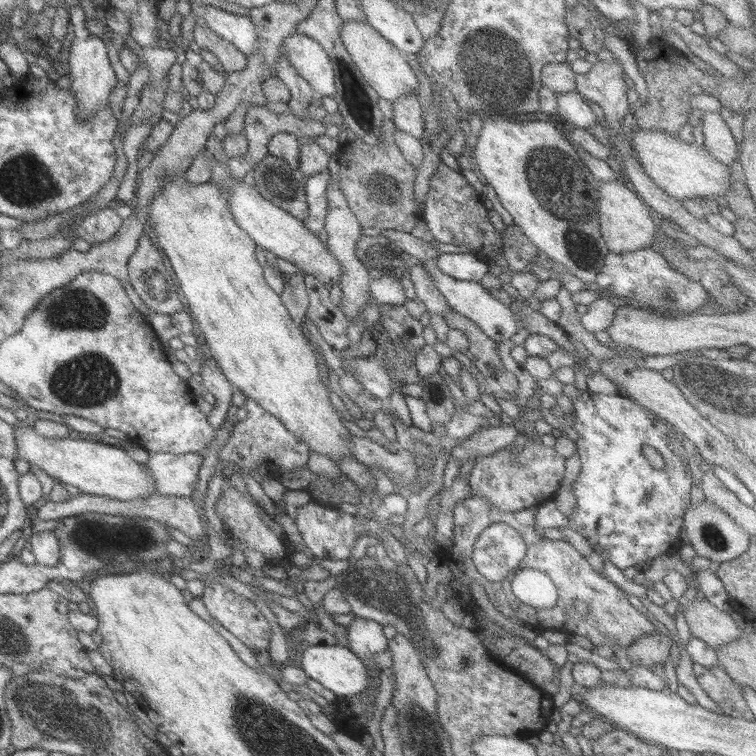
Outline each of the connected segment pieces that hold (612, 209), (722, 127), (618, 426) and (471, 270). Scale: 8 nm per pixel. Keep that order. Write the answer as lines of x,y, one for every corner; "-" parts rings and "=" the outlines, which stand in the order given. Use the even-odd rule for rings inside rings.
617,180
600,182
598,190
598,227
608,253
623,255
651,247
659,228
653,224
649,207
624,184
=
719,112
699,114
702,128
703,148
721,164
729,165
735,158
737,147
729,126
719,117
=
589,390
579,391
577,396
572,399
573,411
572,416
575,416
575,420
572,423
572,430
576,435
576,440
574,441
575,450
577,452
577,457
579,458
580,463
580,472
578,476
573,481
571,485
571,494
573,494
573,498
575,498
575,507
571,509
571,515
567,517
568,520
568,528
577,530
583,538
587,541
587,544
593,549
593,552
597,552
600,554
603,553
603,557
610,560
611,564
614,565
617,569
623,570
629,567
633,567
635,564
639,564
641,562
645,562
646,560
650,560
655,558
655,556
659,556
663,553
672,553
678,550
678,548
682,545
682,518
683,511
687,509
687,506
690,504
690,490
691,490
691,481
692,478
690,476
690,471
688,468
688,462
686,460
681,460
679,456
675,456
673,452
667,447
667,437
671,437
673,439
677,439
677,441
682,441
683,437
681,434
677,434
677,432
669,425
663,422
663,420
659,420
655,417
657,422
653,422
651,420
652,416
654,416
649,411
646,411
642,406
639,406
637,403
634,403
628,397
621,397
621,395
603,395
602,393
592,393
-
643,446
649,446
653,448
661,458
663,458
663,462
665,462
665,467
663,470
657,471
647,463
647,459
641,455
641,448
=
440,253
435,258
436,267
457,280
479,283
487,274
488,265
473,253

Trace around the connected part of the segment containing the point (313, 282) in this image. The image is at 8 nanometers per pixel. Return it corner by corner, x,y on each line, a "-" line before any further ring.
304,274
304,287
308,296
305,316
311,320
323,340
339,351
347,346
346,316
329,301
328,287
320,280

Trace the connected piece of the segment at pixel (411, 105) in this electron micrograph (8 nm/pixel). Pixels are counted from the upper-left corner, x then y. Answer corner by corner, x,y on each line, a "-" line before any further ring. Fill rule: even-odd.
417,96
399,97
391,105
393,116
390,121
395,125
396,130
410,134
420,141
424,136
424,122

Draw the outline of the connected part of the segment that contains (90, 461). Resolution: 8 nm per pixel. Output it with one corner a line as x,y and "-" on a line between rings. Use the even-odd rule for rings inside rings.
17,423
11,426
11,434
18,458
63,485
68,484
83,493
120,502
149,499
149,496
155,493
148,470
131,460
125,454
125,449
118,446
88,442
84,439
72,440
68,437
45,439
37,435
33,428
20,427

